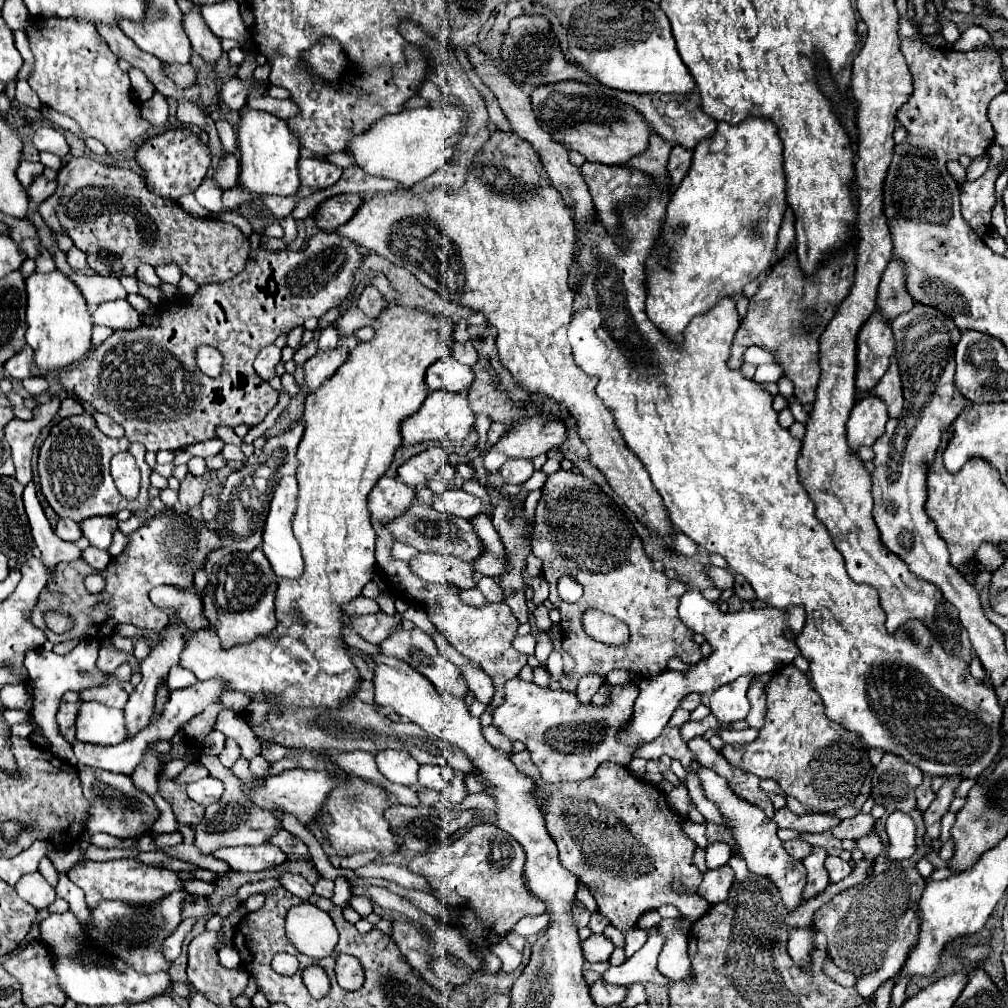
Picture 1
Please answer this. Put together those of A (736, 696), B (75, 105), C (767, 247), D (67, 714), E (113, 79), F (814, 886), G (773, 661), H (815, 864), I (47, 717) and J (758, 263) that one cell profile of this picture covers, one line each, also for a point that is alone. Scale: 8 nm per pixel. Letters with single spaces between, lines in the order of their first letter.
A
B E
C J
D
F H
G
I

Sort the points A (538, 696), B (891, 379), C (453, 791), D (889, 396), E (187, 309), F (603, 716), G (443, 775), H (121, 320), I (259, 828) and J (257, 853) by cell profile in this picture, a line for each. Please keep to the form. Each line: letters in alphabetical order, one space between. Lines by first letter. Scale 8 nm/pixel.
A F
B D
C
E
G
H
I
J

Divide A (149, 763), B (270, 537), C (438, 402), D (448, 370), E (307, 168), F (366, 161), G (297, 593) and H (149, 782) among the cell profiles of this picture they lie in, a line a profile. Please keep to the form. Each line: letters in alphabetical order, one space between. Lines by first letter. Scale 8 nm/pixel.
A H
B
C
D
E
F
G

